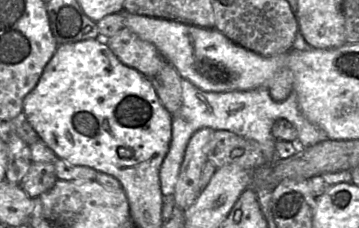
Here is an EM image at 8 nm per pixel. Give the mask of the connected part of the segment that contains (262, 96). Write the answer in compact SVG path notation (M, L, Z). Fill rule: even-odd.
M182 79L182 105L172 115L170 146L159 171L163 196L174 193L186 147L193 134L199 129L226 130L257 142L266 157L266 164L263 165L266 166L276 159L276 139L272 134L272 126L278 119L288 120L295 127L298 134L297 141L302 148L312 147L328 139L321 129L305 118L300 110L297 94L293 89L287 99L276 102L271 98L267 86L246 91L212 92L204 91L191 81Z

